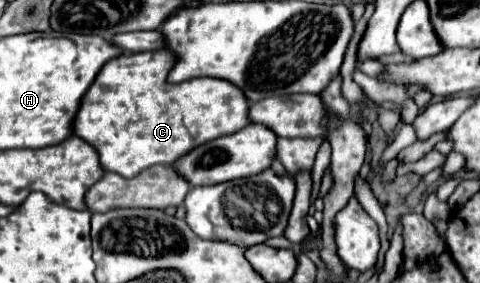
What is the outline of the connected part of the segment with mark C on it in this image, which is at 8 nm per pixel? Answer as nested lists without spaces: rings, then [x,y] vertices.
[[[166,49],[150,53],[122,53],[118,59],[110,59],[110,63],[102,67],[98,79],[94,79],[90,91],[86,97],[82,97],[82,109],[78,109],[78,119],[74,119],[74,135],[96,149],[104,171],[130,179],[146,167],[158,163],[170,165],[190,149],[208,143],[210,139],[236,133],[250,123],[248,101],[244,93],[228,81],[202,77],[184,81],[180,85],[166,83],[166,75],[174,67],[174,61],[174,55]]]

